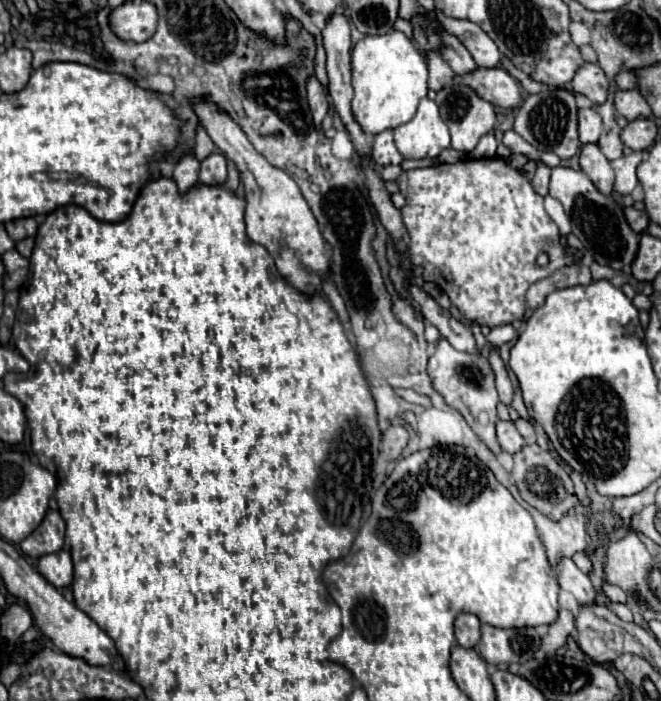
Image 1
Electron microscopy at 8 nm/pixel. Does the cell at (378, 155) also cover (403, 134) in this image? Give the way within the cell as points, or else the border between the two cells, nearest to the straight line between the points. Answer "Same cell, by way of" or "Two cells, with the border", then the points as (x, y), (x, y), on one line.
Two cells, with the border (394, 130), (394, 143), (396, 144), (398, 151), (402, 154), (402, 157), (404, 157), (405, 160)

